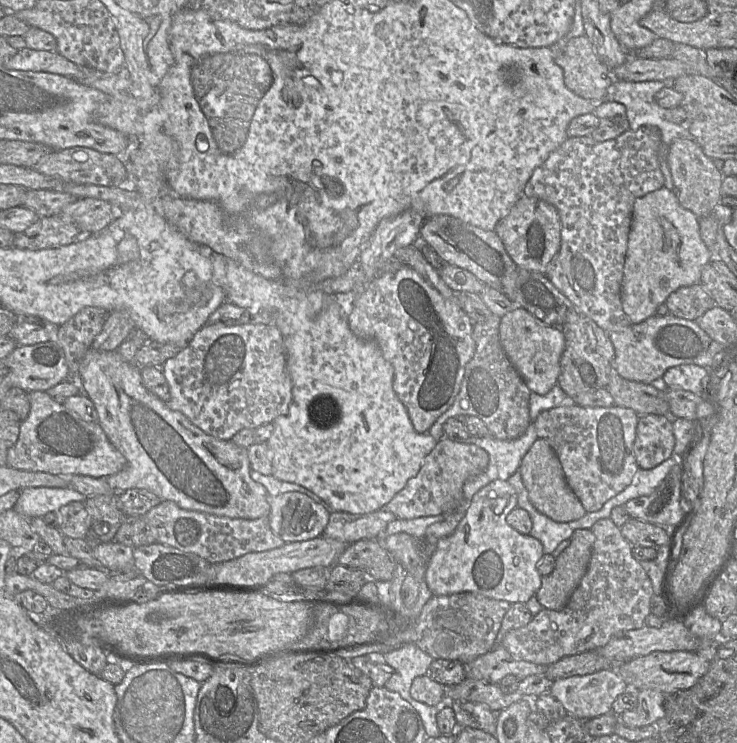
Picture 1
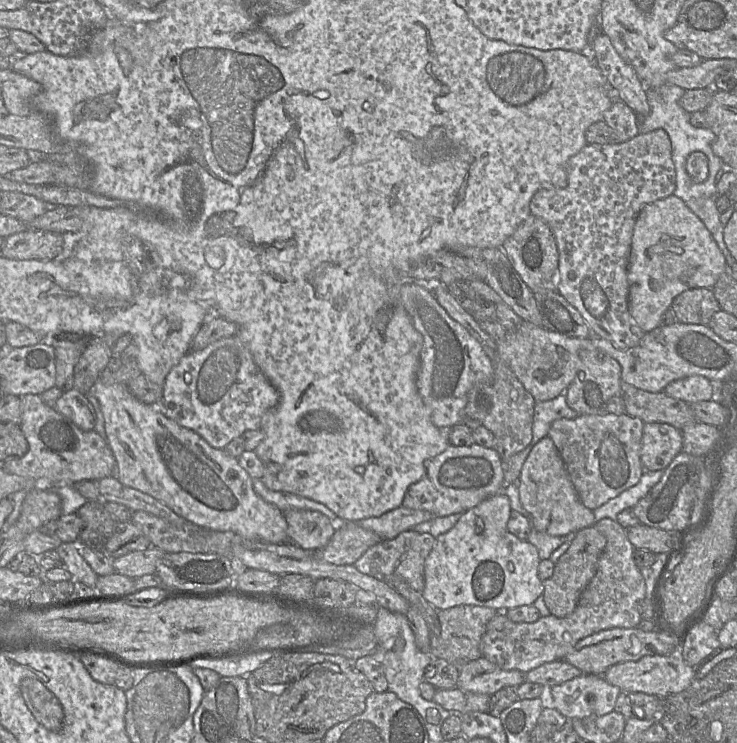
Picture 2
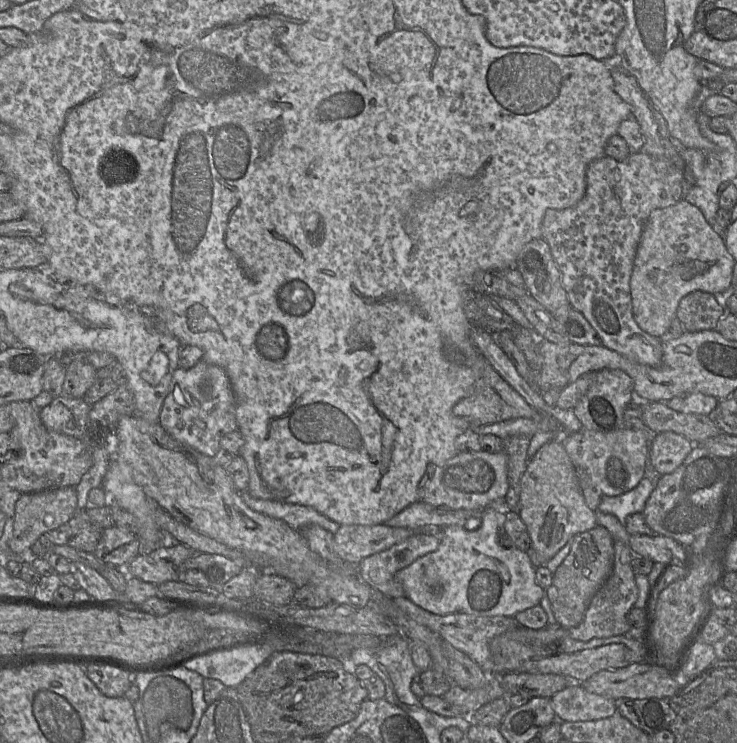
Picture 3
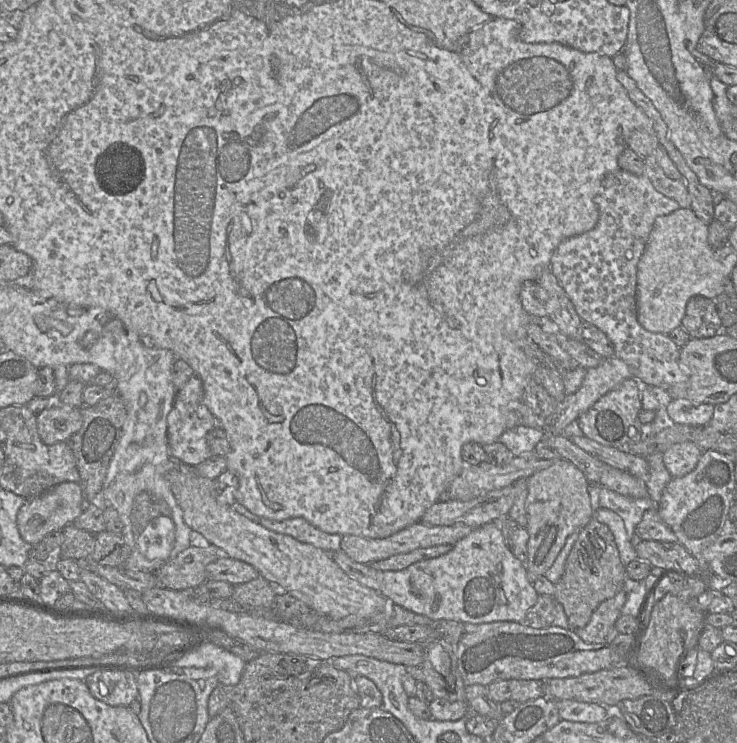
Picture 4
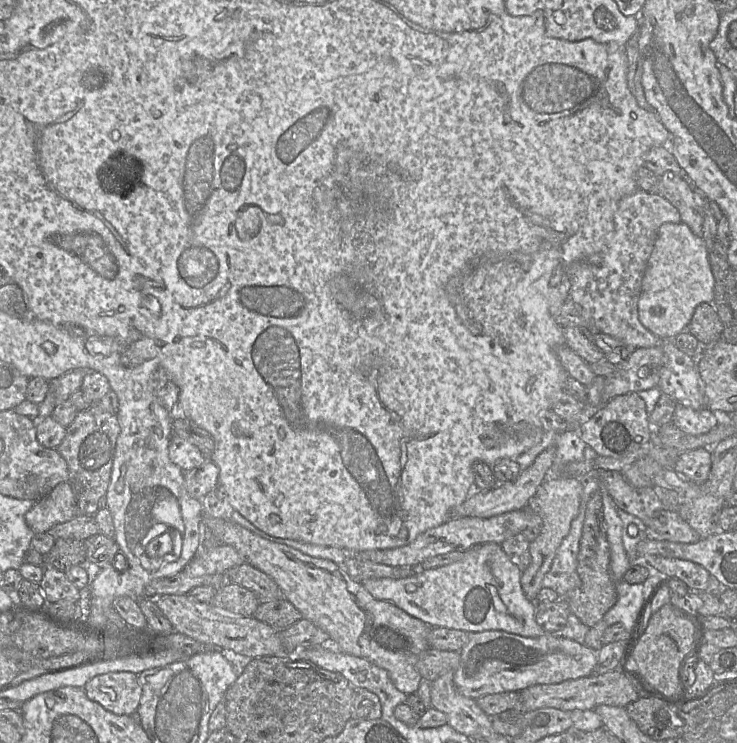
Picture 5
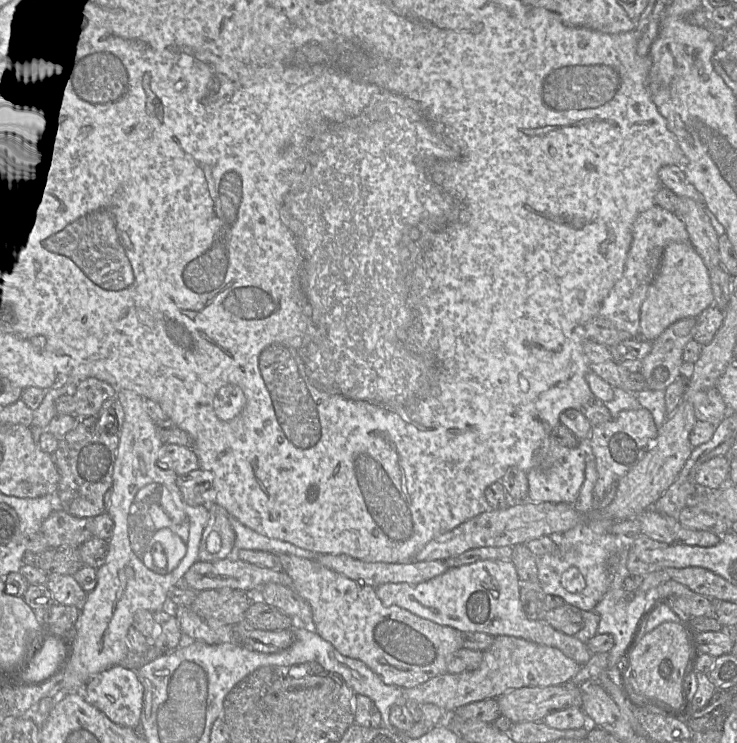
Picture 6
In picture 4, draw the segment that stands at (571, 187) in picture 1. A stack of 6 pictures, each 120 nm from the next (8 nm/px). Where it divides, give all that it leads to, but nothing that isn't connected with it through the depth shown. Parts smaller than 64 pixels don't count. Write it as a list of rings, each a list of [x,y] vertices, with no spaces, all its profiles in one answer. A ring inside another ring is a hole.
[[[618,169],[608,173],[602,180],[599,194],[595,197],[599,219],[593,229],[563,240],[555,249],[550,268],[573,303],[583,322],[603,331],[614,345],[615,356],[631,369],[640,384],[651,386],[651,391],[661,403],[661,393],[673,385],[687,381],[686,369],[680,362],[680,348],[665,334],[654,333],[643,328],[637,319],[636,285],[637,265],[646,248],[655,219],[680,208],[679,204],[660,192],[649,178]]]

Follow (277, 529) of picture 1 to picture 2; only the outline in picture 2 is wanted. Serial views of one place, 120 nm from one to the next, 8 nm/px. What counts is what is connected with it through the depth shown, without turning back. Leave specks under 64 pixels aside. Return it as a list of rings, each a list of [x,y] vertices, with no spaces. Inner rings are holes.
[[[291,509],[283,512],[283,514],[288,525],[289,542],[310,552],[316,552],[324,548],[331,540],[336,529],[333,521],[318,511]]]

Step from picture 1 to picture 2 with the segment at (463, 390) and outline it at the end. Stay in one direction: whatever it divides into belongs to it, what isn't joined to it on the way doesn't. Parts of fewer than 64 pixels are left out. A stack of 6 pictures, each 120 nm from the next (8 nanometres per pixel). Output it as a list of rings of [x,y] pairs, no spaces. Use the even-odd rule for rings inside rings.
[[[496,355],[491,358],[494,375],[489,383],[475,385],[467,395],[464,409],[466,418],[480,421],[489,429],[495,438],[494,449],[502,460],[522,451],[531,442],[534,412],[534,397],[519,381],[509,366]]]

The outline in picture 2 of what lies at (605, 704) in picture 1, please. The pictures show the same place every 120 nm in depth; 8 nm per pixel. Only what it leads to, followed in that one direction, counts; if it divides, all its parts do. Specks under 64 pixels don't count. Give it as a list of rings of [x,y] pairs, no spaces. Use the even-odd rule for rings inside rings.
[[[581,674],[579,677],[549,688],[546,701],[568,720],[576,720],[603,716],[612,712],[620,692],[620,688],[609,684],[603,676]]]

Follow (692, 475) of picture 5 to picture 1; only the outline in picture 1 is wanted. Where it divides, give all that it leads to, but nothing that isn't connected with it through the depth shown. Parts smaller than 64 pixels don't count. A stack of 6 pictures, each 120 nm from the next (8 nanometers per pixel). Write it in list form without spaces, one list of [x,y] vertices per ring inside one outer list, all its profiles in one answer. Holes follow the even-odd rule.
[[[639,416],[633,452],[640,468],[652,469],[670,458],[674,445],[671,416]]]

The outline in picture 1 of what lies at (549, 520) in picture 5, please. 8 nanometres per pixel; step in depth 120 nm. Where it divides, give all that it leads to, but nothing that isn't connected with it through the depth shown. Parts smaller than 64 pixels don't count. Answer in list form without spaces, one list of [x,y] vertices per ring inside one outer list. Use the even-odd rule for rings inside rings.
[[[538,438],[532,444],[521,461],[519,471],[530,502],[542,514],[556,522],[571,522],[586,514],[580,500],[565,480],[556,453],[545,439]]]

